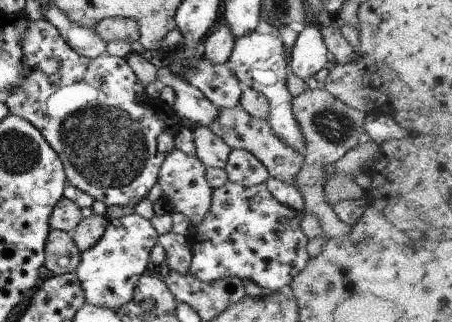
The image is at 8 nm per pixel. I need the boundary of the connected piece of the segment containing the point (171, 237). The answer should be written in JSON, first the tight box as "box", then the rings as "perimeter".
{"box":[158,231,193,273],"perimeter":[[[172,231],[159,234],[158,243],[163,246],[167,252],[167,266],[169,271],[177,273],[189,273],[191,260],[193,257],[190,246],[190,239],[187,236],[175,235]]]}

